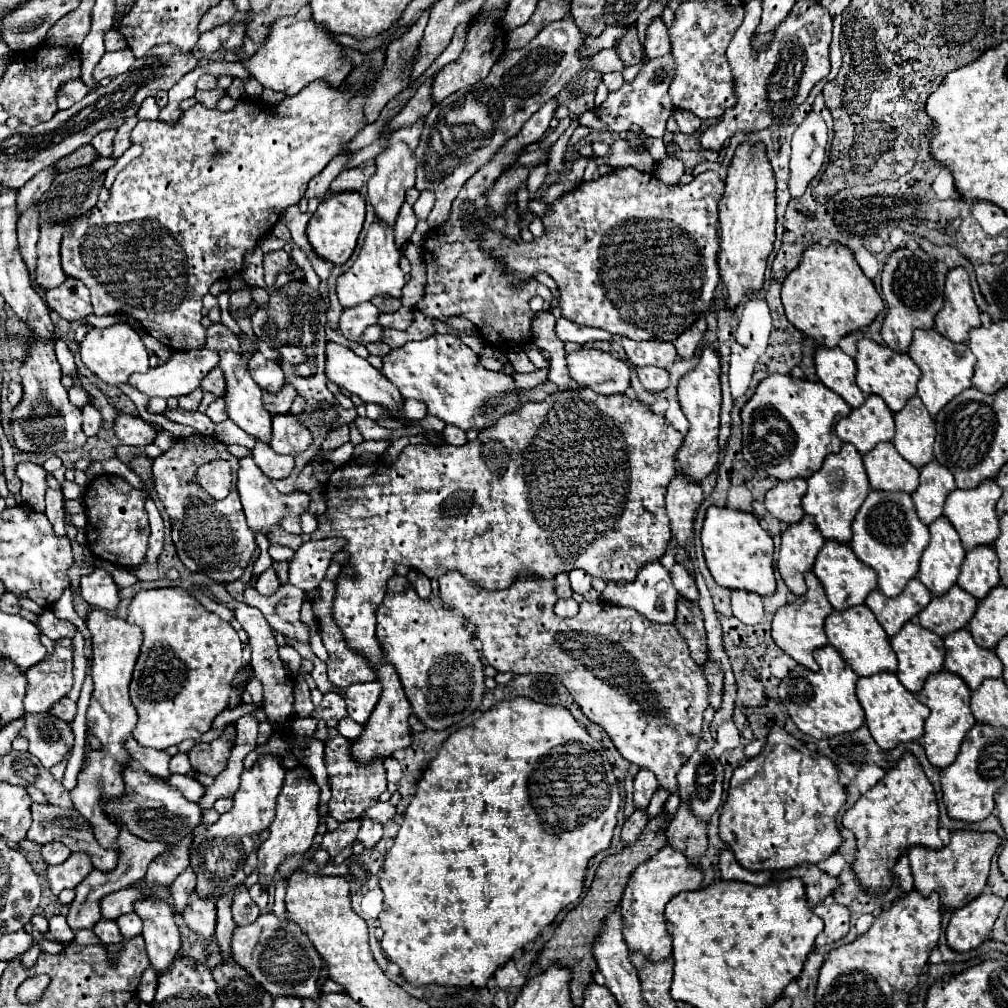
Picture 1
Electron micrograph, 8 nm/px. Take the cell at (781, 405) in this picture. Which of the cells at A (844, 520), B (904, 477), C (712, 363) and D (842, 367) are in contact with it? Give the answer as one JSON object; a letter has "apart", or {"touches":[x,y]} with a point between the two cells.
{"A":{"touches":[823,460]},"B":"apart","C":"apart","D":{"touches":[834,392]}}

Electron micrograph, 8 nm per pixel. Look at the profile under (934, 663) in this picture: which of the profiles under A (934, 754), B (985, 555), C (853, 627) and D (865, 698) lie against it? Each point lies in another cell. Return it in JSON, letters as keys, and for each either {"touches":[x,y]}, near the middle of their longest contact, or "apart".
{"A":{"touches":[927,678]},"B":"apart","C":{"touches":[895,654]},"D":{"touches":[902,684]}}

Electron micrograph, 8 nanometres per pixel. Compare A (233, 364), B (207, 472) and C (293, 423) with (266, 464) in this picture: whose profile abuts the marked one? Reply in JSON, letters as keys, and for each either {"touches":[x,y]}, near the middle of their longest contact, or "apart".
{"A":{"touches":[263,442]},"B":"apart","C":{"touches":[279,452]}}

